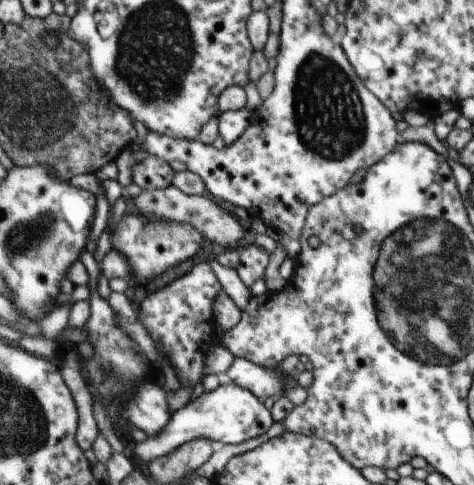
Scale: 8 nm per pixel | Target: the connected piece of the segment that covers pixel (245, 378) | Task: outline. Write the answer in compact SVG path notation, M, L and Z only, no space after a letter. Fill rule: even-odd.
M236 357L226 374L237 386L262 401L270 396L277 399L283 394L283 377L277 368L260 367L247 359Z

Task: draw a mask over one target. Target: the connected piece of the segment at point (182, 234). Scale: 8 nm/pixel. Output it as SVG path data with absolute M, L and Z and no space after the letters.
M137 212L124 214L122 221L113 234L114 247L123 254L132 268L133 277L142 284L147 284L155 276L165 272L167 268L189 258L194 258L201 248L203 235L191 226L163 225L160 221L148 221Z

